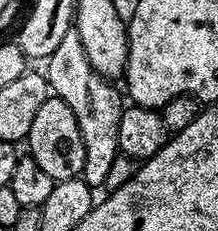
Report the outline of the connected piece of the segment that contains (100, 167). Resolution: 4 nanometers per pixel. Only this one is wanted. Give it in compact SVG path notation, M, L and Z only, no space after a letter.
M74 31L65 33L61 45L53 49L53 53L45 61L45 74L50 94L56 99L65 101L69 109L73 109L73 117L77 117L77 129L81 129L81 141L85 141L85 165L81 178L92 189L99 186L111 175L115 167L115 159L120 158L117 141L117 125L121 121L121 113L125 106L124 96L114 82L98 75L89 65L89 57L85 57L85 49L81 45L81 37Z

